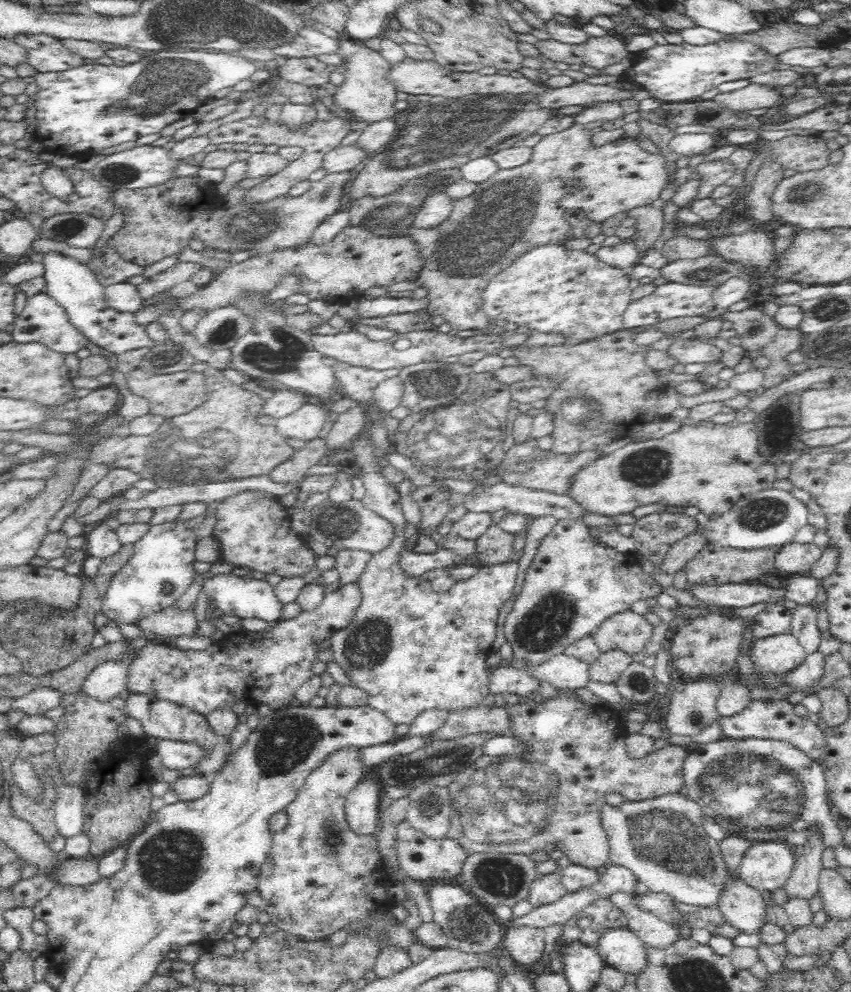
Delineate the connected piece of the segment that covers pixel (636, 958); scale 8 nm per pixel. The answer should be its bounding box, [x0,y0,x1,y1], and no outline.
[597,927,645,974]

